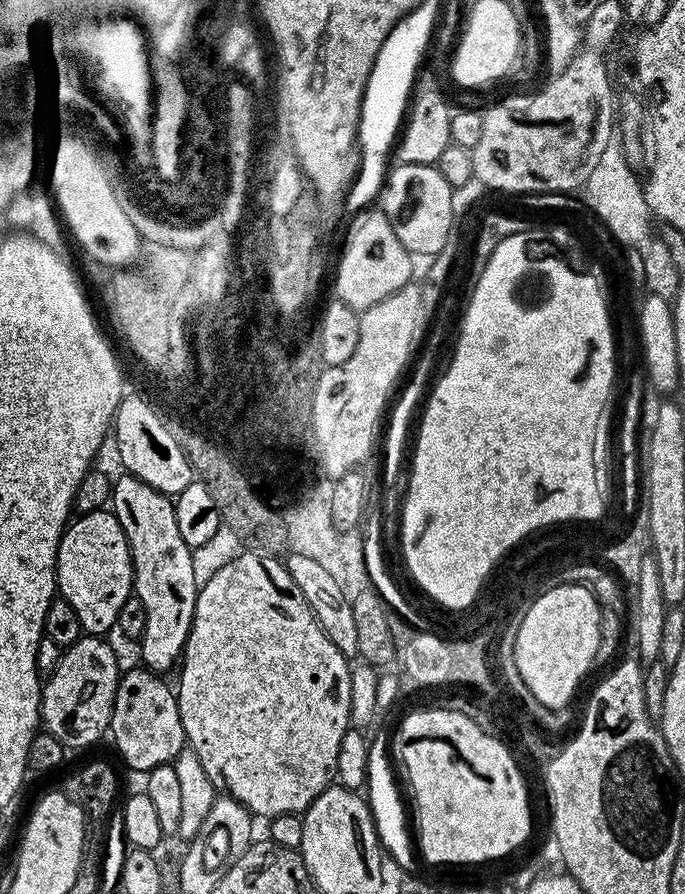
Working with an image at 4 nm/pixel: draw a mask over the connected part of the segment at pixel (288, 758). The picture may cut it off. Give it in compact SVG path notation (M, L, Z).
M245 550L240 556L234 558L232 562L228 562L228 564L218 570L216 574L205 579L203 583L199 585L196 593L196 613L192 619L192 629L188 635L188 641L184 647L182 659L178 664L178 673L179 672L180 685L177 683L174 691L176 694L176 701L178 702L180 717L182 718L184 739L187 747L191 748L194 754L198 754L198 762L202 762L202 770L206 770L206 774L211 778L212 783L217 786L222 785L222 788L222 783L224 783L223 791L227 793L227 795L233 796L233 798L240 804L245 804L253 817L260 818L260 816L266 816L266 818L273 818L280 815L302 814L310 805L312 805L314 798L318 798L318 794L322 794L333 783L334 777L336 776L336 767L338 766L338 746L342 742L344 735L348 733L352 718L352 715L350 714L350 674L352 673L350 660L349 657L343 656L340 653L338 646L334 646L334 642L330 642L330 638L326 638L322 626L318 621L316 621L316 615L310 610L310 606L302 598L302 590L298 590L298 586L294 586L294 578L290 578L287 567L285 567L277 557L267 555L260 550Z

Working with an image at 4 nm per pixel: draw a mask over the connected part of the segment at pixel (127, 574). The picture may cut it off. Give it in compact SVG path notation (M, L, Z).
M111 510L77 515L64 529L56 555L56 586L63 600L74 606L87 635L104 638L117 625L120 611L133 595L134 581L126 534Z

